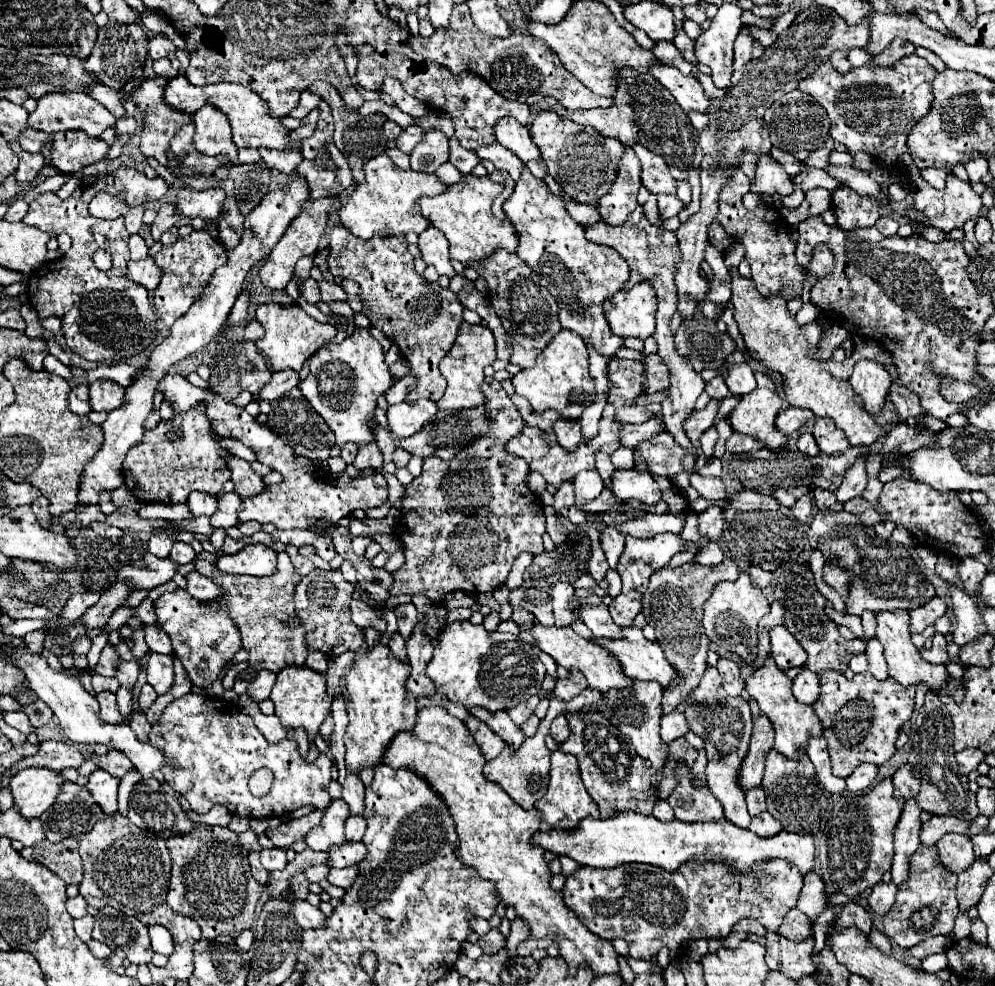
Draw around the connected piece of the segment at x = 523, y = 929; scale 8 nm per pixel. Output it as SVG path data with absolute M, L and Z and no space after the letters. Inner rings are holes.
M516 918L516 920L512 922L512 932L510 932L510 936L506 938L506 948L508 948L510 956L516 956L516 946L518 946L520 942L524 942L526 938L528 938L528 926L524 926L524 924L520 922L520 918Z

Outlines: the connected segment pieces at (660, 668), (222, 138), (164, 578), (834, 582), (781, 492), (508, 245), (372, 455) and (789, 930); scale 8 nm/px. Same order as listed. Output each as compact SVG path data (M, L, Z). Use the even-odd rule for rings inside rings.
M636 626L622 628L622 636L618 640L608 638L590 638L598 646L604 646L616 660L620 660L620 668L628 678L636 680L654 680L664 688L670 686L674 678L678 678L676 670L664 658L664 652L658 642L650 642L642 636L642 630Z
M204 106L202 110L196 112L194 116L194 146L198 152L206 156L220 158L224 164L236 164L238 162L238 148L230 140L230 124L228 118L214 106Z
M148 552L148 556L144 558L144 564L146 564L146 568L136 565L122 566L118 570L116 582L128 580L130 584L136 586L136 590L152 590L152 588L168 582L176 574L176 564L170 558L162 560Z
M826 562L826 564L824 564L824 578L826 578L826 582L828 582L842 598L848 596L848 586L850 586L850 578L852 578L850 572L842 570L842 568L836 566L836 564Z
M800 486L800 488L776 488L772 496L782 506L792 506L802 494L808 494L808 492L810 492L810 488L806 488L806 486Z
M464 174L462 180L456 184L450 184L446 192L438 196L424 196L418 200L422 216L428 218L428 222L434 228L442 230L444 236L448 238L450 258L464 264L468 260L484 260L498 248L516 252L518 236L514 232L514 226L508 220L500 222L490 210L496 194L500 194L502 190L504 186L492 182L488 176L476 178L474 174Z
M368 444L368 446L360 446L360 452L354 460L354 466L360 468L360 470L366 470L366 468L374 468L374 470L380 470L382 468L382 454L380 454L380 448L376 444Z
M792 908L786 914L786 918L784 918L782 926L778 928L778 932L780 932L780 936L788 936L790 940L800 942L800 940L804 940L812 934L812 922L798 908Z

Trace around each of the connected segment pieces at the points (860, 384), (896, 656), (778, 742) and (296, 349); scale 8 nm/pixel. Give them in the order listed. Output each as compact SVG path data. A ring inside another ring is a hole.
M858 360L854 366L854 374L850 378L852 390L862 398L866 412L880 414L884 400L890 390L890 374L882 364L872 360Z
M906 610L880 612L880 614L876 614L876 620L878 620L876 638L884 646L884 658L888 662L888 672L890 672L892 678L896 678L902 686L912 686L912 684L916 686L916 684L924 682L928 686L928 690L932 690L932 692L942 690L950 682L950 674L948 674L946 666L944 664L932 666L932 664L924 662L918 648L912 644L910 630L908 630L908 612Z
M768 656L766 662L760 668L754 670L754 674L748 678L746 692L758 702L760 710L770 718L770 722L774 726L774 732L776 732L774 748L780 754L784 754L786 758L800 760L800 756L806 752L808 738L822 734L822 724L816 718L812 706L800 704L794 698L794 694L792 694L792 680L776 666L775 662L772 662L772 656Z
M272 302L260 304L256 308L256 320L264 328L264 336L260 340L256 340L256 348L258 348L258 352L262 352L266 356L266 366L272 372L280 372L286 368L300 372L304 362L320 346L328 344L336 336L336 328L332 324L322 324L322 322L314 320L300 306L294 306L294 304L286 304L286 306L272 304Z

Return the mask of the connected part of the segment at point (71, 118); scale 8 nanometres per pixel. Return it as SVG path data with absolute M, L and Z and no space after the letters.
M52 92L44 94L44 98L36 100L38 106L32 114L28 114L28 126L42 132L62 132L62 130L84 130L90 136L100 136L104 130L116 126L116 118L92 96L86 92Z

